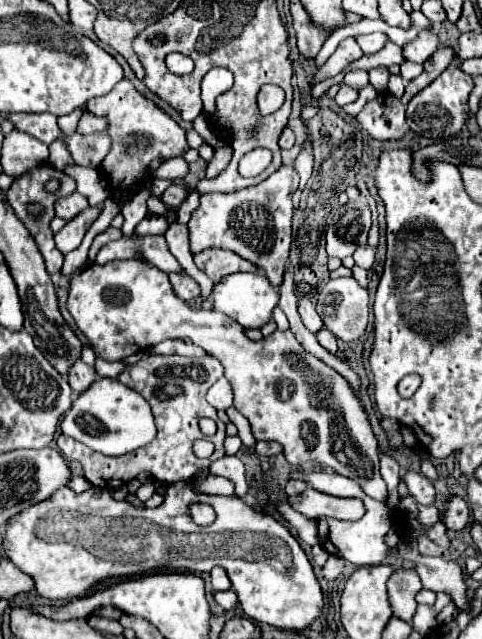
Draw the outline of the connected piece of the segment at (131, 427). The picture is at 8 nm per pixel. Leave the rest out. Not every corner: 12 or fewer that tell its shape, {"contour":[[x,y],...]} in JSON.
{"contour":[[98,378],[60,428],[106,456],[156,436],[148,402]]}

